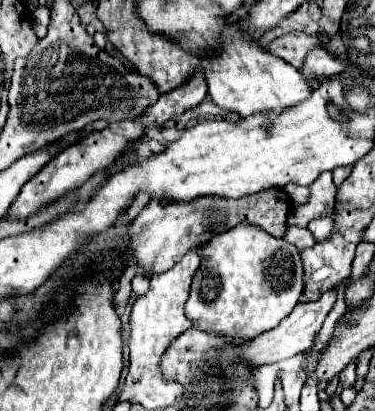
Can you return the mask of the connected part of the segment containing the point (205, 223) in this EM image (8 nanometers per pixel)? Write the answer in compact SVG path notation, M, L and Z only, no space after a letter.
M263 190L259 194L243 196L237 200L227 198L195 198L195 202L149 202L139 216L133 220L133 258L137 266L145 266L147 270L159 274L173 268L187 250L195 246L207 244L213 236L235 228L241 222L251 222L261 226L275 238L283 238L287 230L287 214L291 210L289 194L279 190Z

